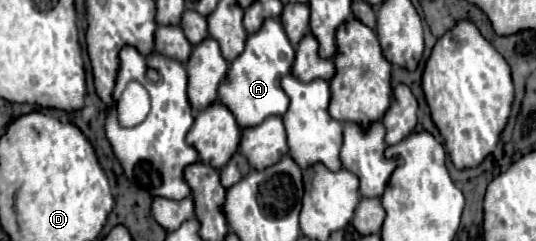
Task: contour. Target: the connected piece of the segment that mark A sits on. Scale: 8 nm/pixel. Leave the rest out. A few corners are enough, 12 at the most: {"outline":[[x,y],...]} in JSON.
{"outline":[[278,19],[248,35],[220,101],[242,129],[286,113],[294,47]]}

